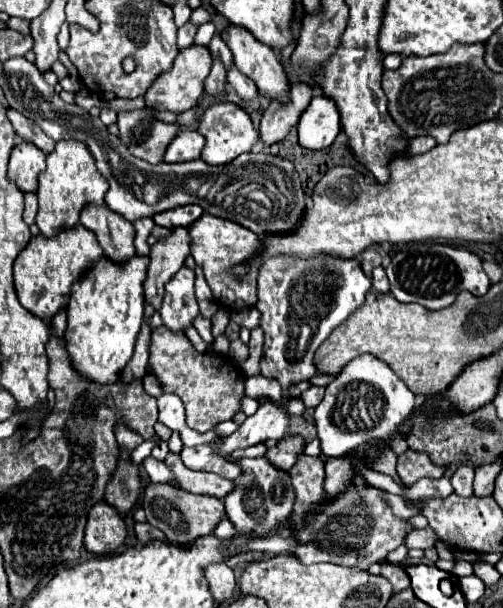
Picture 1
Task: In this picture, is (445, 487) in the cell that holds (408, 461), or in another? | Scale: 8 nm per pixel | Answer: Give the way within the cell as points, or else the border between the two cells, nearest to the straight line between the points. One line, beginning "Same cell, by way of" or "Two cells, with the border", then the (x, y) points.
Two cells, with the border (405, 486), (415, 484), (415, 482), (418, 482), (423, 478), (438, 480), (444, 477)

